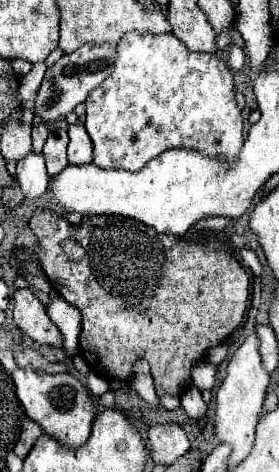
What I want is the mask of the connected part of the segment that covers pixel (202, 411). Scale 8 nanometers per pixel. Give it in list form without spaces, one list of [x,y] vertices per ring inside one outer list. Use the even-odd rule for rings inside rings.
[[[190,386],[190,390],[186,390],[186,394],[182,394],[180,398],[182,402],[182,408],[186,410],[186,414],[192,418],[192,420],[202,420],[206,418],[208,414],[208,406],[206,402],[202,400],[202,394],[196,386]]]

